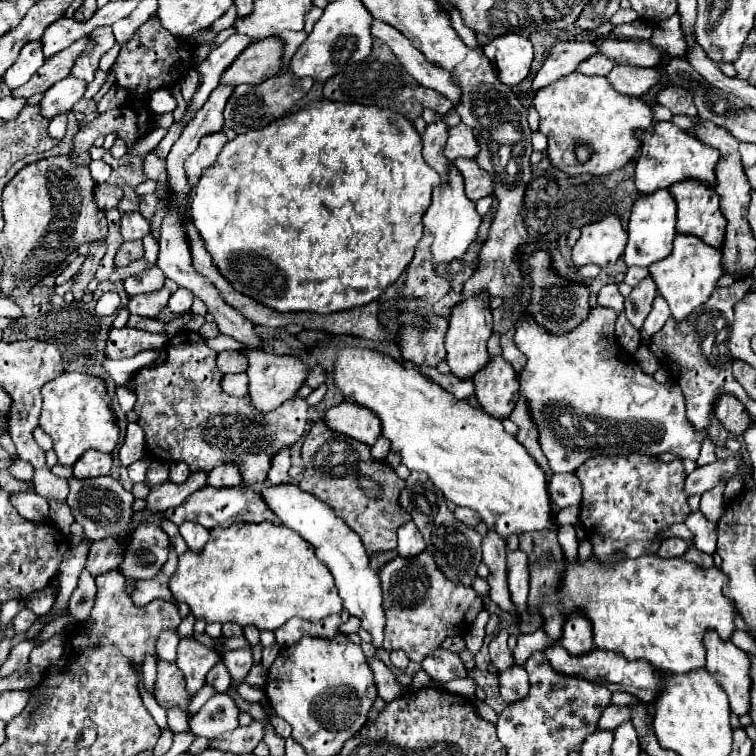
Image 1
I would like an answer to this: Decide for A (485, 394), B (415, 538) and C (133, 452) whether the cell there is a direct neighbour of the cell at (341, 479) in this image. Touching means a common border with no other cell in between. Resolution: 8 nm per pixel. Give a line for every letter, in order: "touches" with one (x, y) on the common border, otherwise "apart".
A: apart
B: touches (397, 532)
C: apart

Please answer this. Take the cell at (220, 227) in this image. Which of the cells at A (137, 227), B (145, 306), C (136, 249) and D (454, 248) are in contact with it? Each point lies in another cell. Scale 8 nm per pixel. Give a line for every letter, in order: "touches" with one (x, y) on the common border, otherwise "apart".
A: apart
B: apart
C: apart
D: touches (428, 207)

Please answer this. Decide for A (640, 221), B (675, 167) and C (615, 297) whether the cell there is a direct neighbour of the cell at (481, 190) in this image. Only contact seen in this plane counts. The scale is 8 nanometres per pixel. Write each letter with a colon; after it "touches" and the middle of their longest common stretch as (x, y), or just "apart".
A: apart
B: apart
C: apart

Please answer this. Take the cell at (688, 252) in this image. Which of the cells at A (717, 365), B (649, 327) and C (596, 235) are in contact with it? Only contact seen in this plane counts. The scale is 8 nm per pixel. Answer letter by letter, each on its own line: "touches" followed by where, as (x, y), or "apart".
A: touches (695, 309)
B: touches (666, 303)
C: apart

